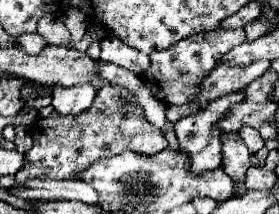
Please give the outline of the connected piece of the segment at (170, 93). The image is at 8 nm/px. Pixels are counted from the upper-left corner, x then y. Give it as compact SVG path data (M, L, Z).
M242 28L236 30L214 30L214 32L200 32L192 34L164 52L152 52L150 54L150 68L140 74L144 78L144 86L160 100L166 104L188 104L200 94L200 84L202 80L214 70L214 66L220 62L220 58L230 52L234 46L246 42L246 34Z

